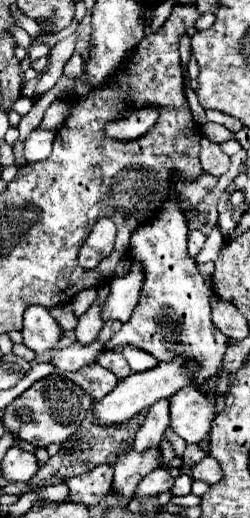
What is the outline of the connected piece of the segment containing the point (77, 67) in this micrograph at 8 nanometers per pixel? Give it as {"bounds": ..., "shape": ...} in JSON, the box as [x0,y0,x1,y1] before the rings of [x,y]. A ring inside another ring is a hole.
{"bounds":[63,54,83,78],"shape":[[[73,54],[73,56],[67,60],[65,68],[63,68],[63,76],[79,78],[79,76],[81,76],[81,72],[83,72],[83,60],[81,60],[81,56],[79,56],[79,54]]]}

